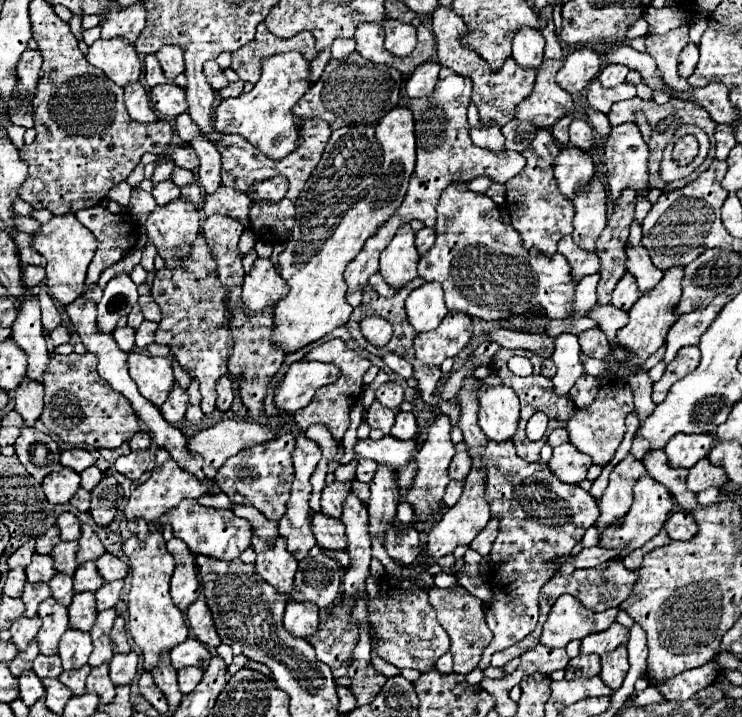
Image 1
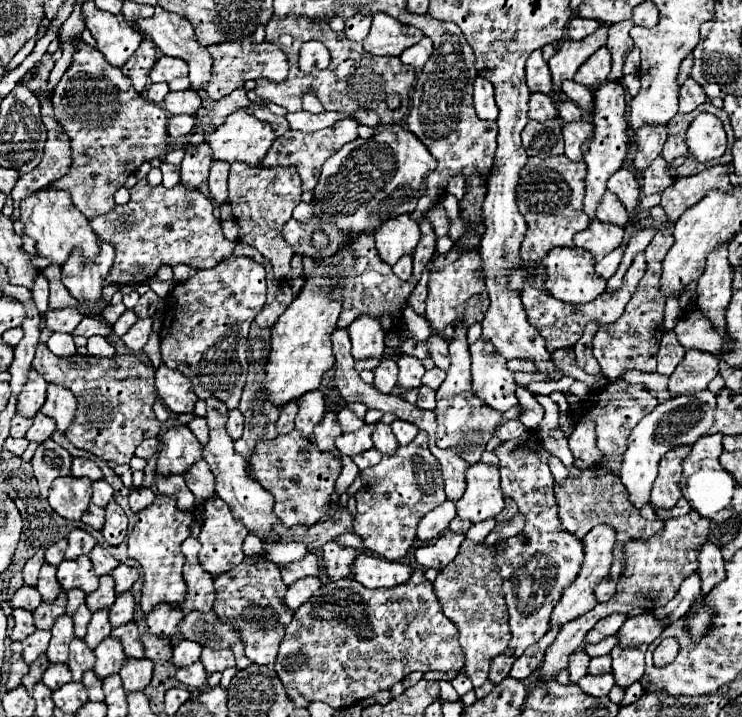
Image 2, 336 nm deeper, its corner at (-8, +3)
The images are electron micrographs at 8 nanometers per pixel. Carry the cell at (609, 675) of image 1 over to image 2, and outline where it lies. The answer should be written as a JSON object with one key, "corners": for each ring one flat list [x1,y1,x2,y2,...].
{"corners":[[616,645,610,655,612,655,612,673,616,677,618,687,630,687,632,683,640,681,644,675,644,653,646,645,638,647,620,647]]}

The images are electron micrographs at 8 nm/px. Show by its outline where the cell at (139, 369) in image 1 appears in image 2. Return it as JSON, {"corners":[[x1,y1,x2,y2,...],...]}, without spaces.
{"corners":[[166,365,156,371,156,393,172,413,192,413,198,401,188,377]]}

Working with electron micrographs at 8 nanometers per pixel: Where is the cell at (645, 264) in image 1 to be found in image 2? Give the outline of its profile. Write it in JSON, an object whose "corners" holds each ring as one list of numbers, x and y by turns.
{"corners":[[612,191,604,193,604,199,596,209,596,219,610,221,616,225,628,225,628,213,626,213,624,205,620,205,620,199]]}

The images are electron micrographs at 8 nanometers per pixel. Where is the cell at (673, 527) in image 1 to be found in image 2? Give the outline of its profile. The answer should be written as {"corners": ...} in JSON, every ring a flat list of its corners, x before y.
{"corners":[[706,543,698,553,698,563,702,577,702,595,708,595,726,577,720,549,714,543]]}

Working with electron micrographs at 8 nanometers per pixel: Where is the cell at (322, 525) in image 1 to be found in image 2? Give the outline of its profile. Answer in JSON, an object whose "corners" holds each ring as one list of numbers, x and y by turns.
{"corners":[[358,555,354,561,354,579,368,589,392,589,406,583,412,575,412,567,398,561,384,561,374,555]]}

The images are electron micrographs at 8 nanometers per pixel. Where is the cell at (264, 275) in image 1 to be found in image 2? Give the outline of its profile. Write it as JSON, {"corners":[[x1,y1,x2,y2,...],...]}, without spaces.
{"corners":[[234,163,230,167,228,203,240,227,238,241,260,251,260,255,264,255,272,263,276,277,286,277,286,273,290,271,290,259,294,251,282,237,282,225,292,217,294,207,300,203,300,185,302,181,294,167,248,167,244,163]]}

